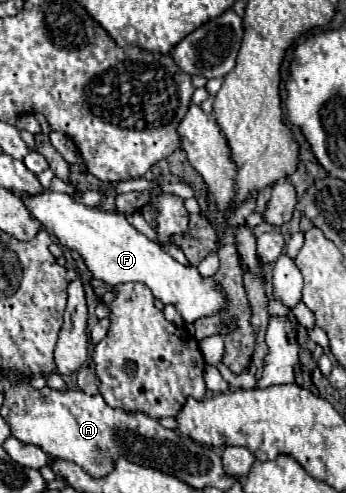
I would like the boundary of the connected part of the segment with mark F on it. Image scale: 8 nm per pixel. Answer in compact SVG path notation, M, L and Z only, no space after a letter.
M46 190L38 196L26 196L22 200L32 216L40 220L62 246L76 250L84 258L88 270L98 280L104 280L112 286L122 282L142 282L152 290L154 298L162 300L162 304L176 306L186 324L226 310L226 294L214 276L204 278L196 266L184 266L176 262L156 242L148 240L142 232L130 226L124 214L106 214L74 202L68 194L52 190Z

